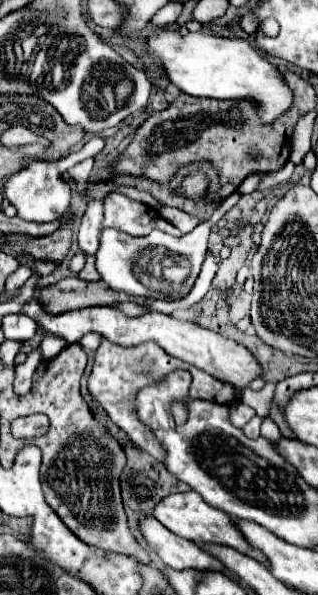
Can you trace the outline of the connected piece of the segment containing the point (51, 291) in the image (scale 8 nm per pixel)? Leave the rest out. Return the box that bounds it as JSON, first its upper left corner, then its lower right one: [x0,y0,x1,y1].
[40,276,146,314]

